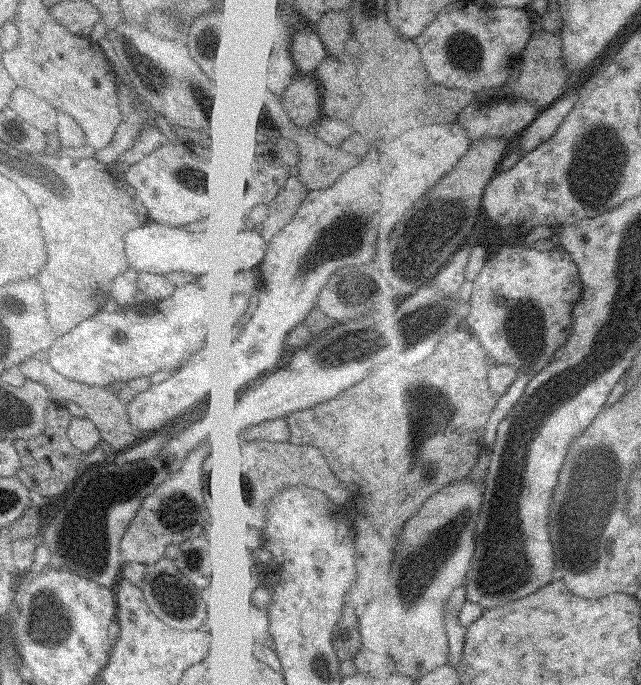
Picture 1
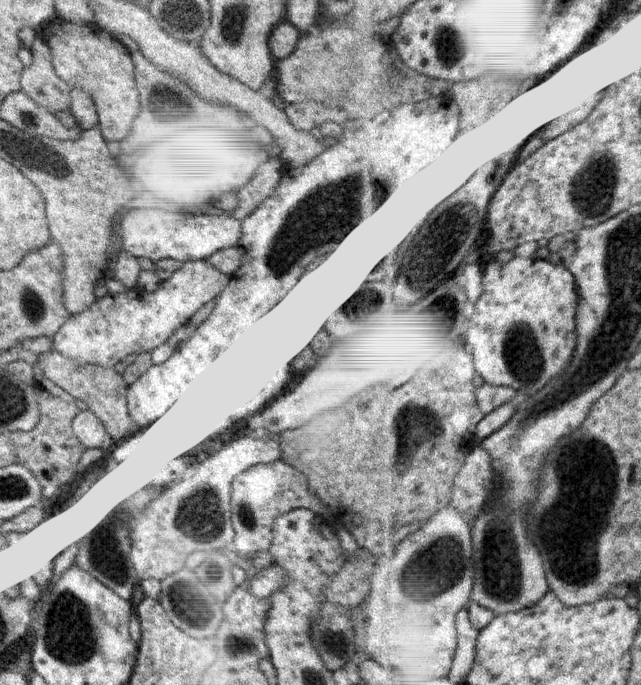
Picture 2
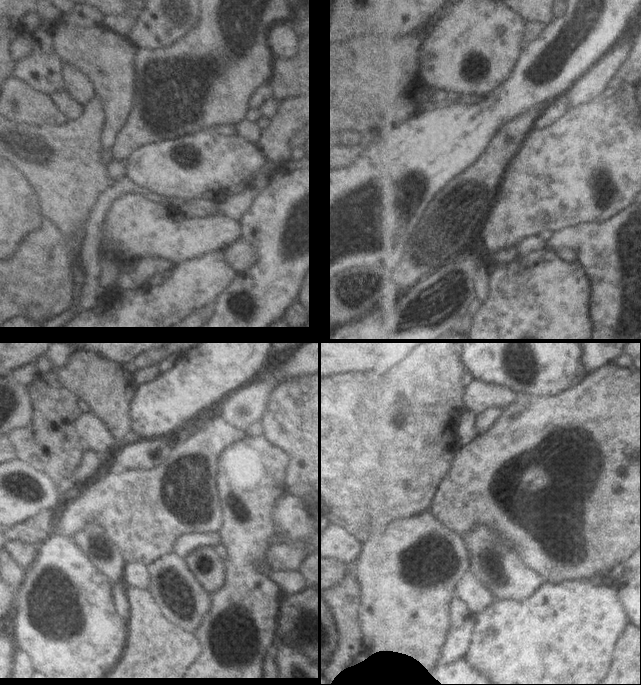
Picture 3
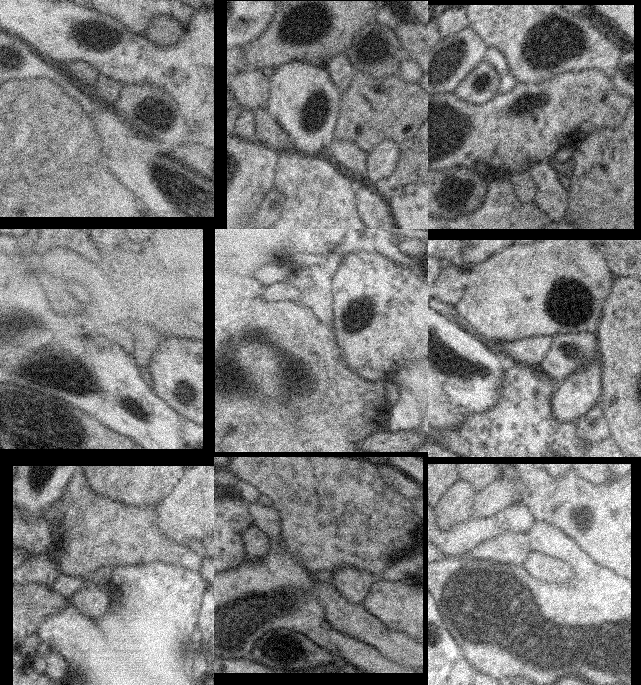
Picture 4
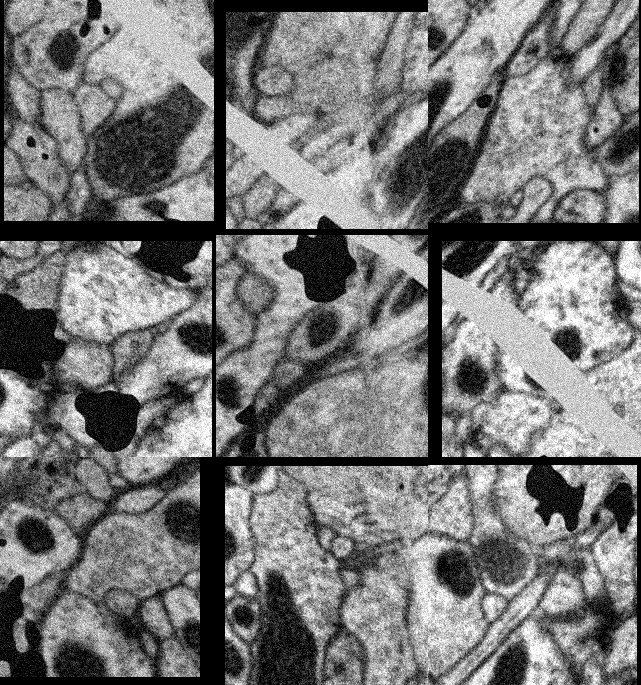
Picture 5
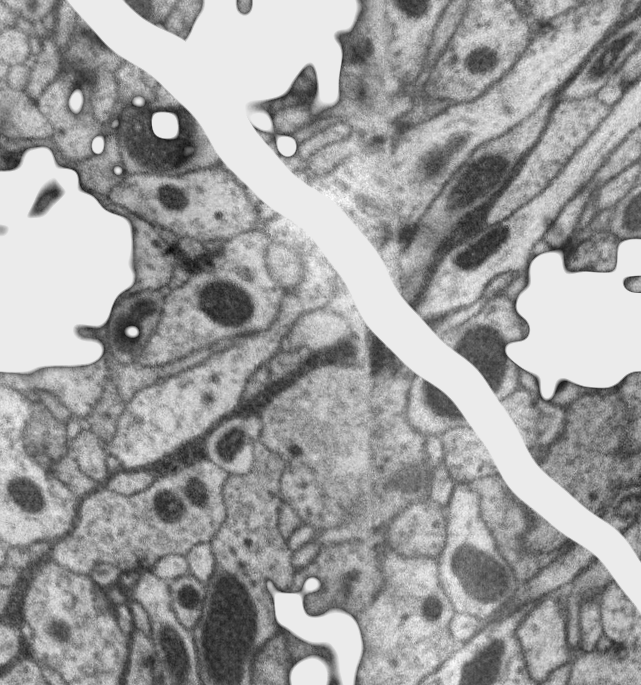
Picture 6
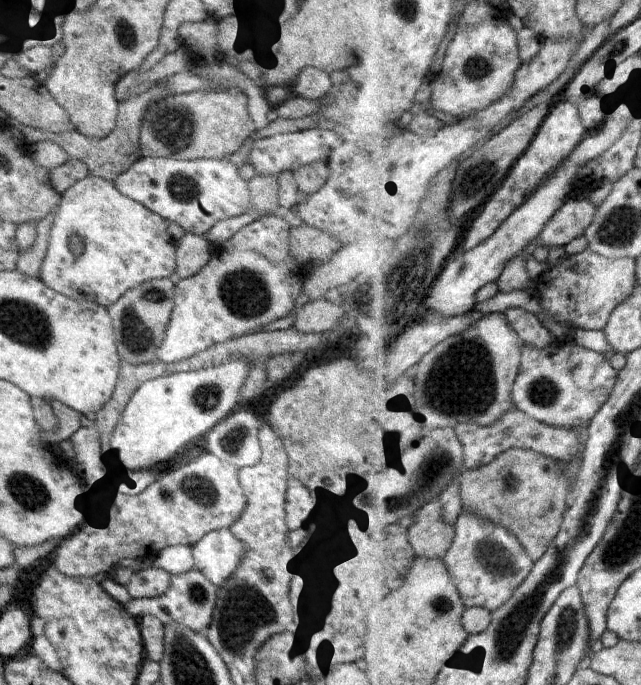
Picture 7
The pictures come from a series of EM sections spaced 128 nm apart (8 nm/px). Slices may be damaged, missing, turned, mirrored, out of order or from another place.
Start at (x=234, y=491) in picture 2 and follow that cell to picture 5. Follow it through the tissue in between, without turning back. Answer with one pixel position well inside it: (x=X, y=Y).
(x=300, y=583)

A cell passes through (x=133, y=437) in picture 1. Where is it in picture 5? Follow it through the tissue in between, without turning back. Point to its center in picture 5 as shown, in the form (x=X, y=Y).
(x=113, y=456)

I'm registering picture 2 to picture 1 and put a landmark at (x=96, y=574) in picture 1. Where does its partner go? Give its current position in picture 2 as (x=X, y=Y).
(x=117, y=587)

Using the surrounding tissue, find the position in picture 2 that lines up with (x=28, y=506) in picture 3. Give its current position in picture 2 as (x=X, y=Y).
(x=23, y=503)

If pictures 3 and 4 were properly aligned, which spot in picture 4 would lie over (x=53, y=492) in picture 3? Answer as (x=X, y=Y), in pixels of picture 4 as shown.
(x=317, y=140)

